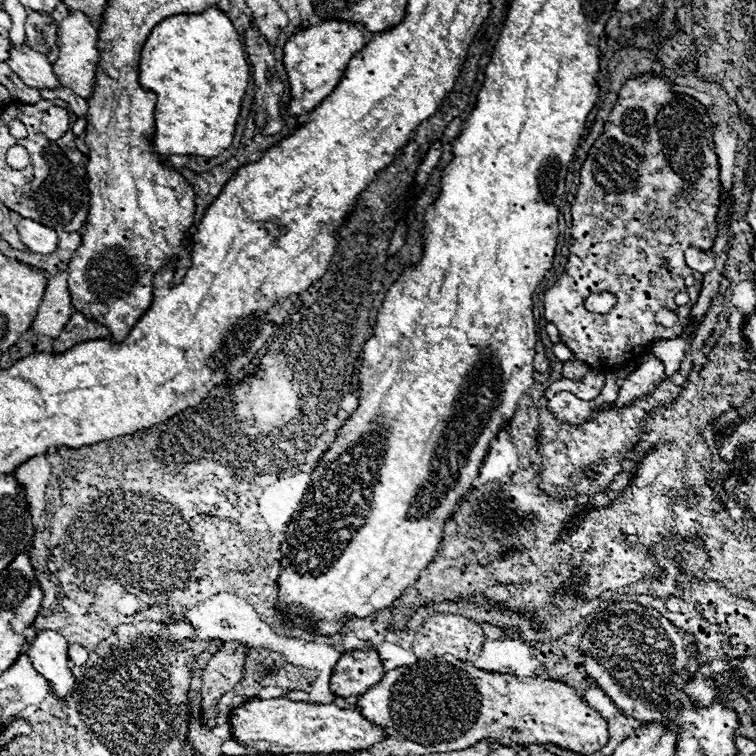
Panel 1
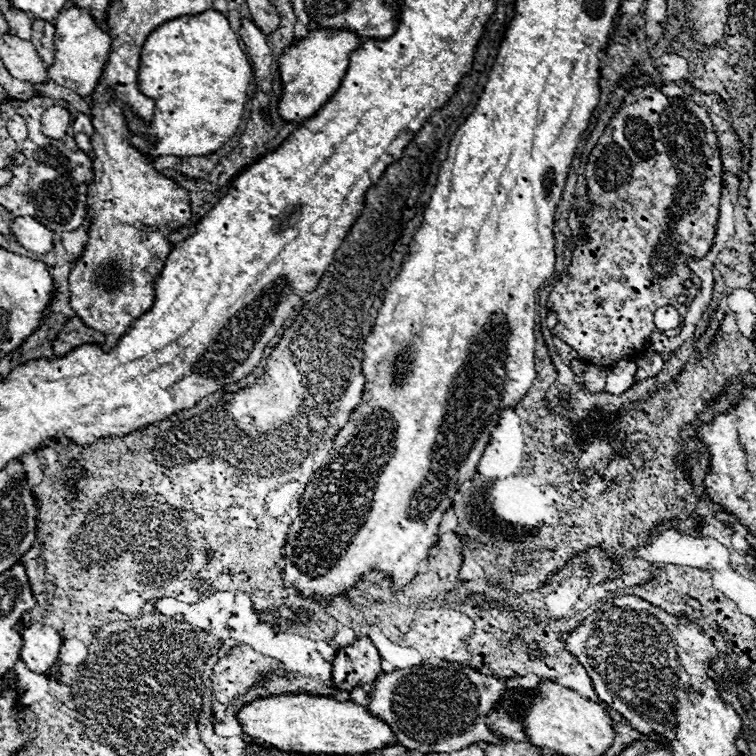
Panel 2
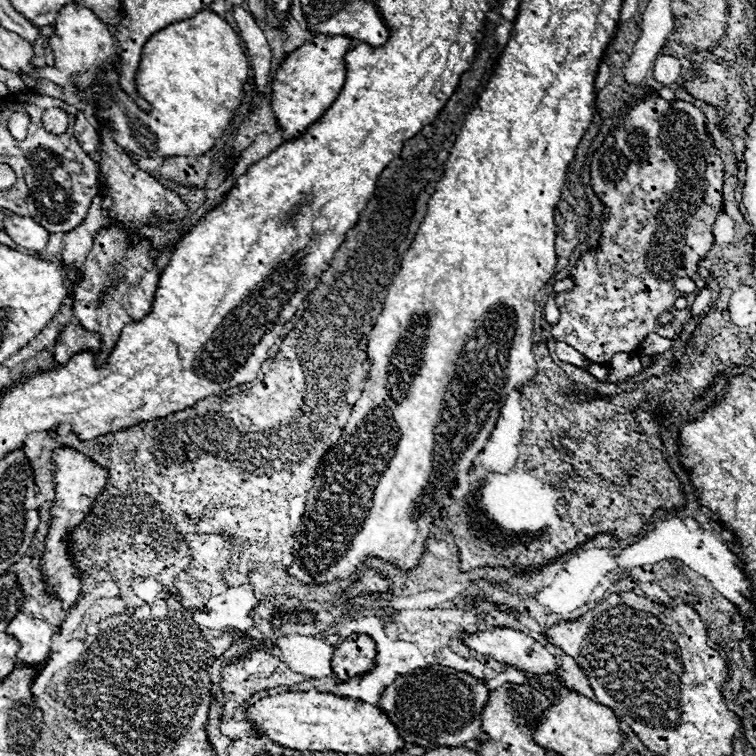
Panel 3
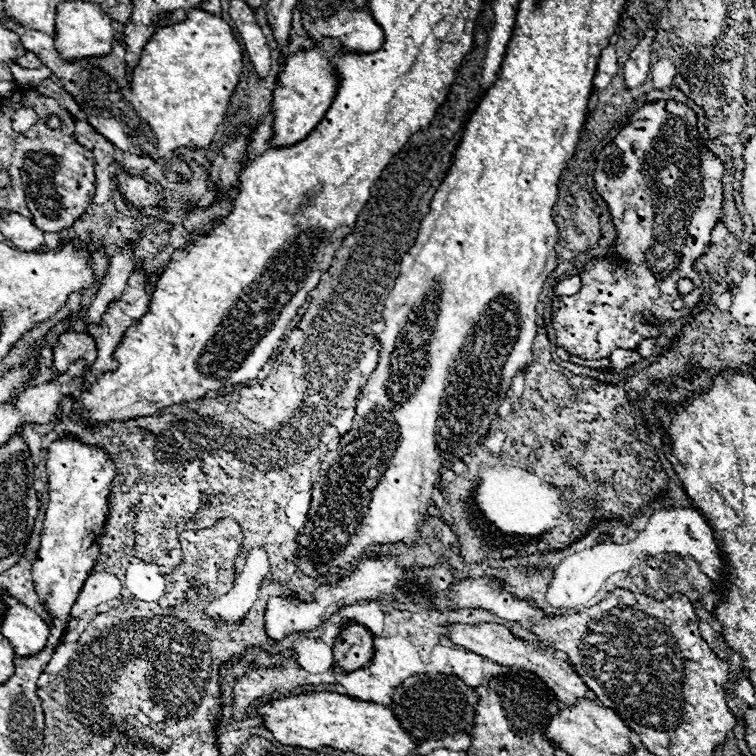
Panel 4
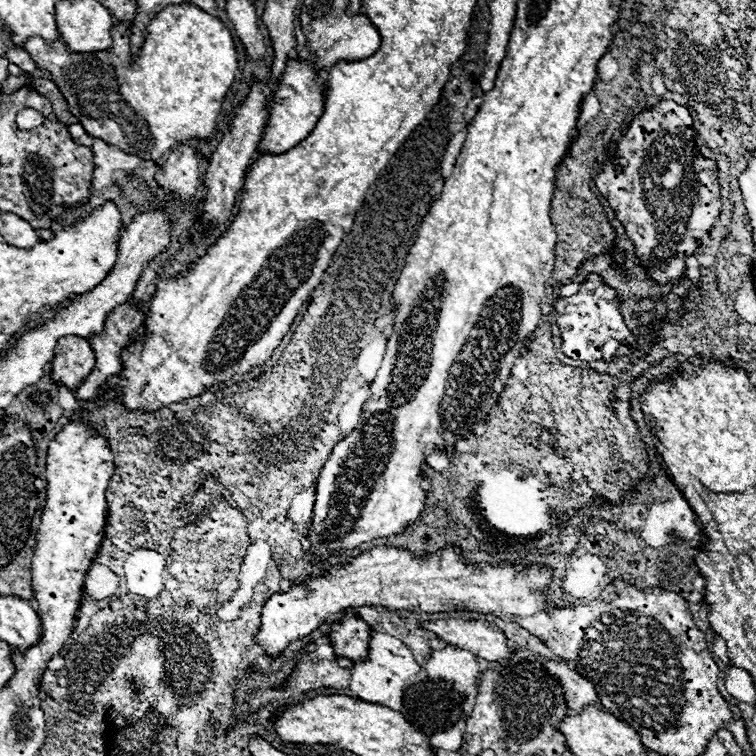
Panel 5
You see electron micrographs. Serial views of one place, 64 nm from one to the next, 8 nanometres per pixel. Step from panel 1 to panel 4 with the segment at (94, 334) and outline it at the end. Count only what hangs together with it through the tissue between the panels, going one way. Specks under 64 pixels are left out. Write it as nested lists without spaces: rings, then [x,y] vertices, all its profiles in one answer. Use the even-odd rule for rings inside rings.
[[[66,332],[60,334],[56,344],[54,344],[54,370],[66,372],[66,368],[78,360],[84,358],[88,362],[88,366],[94,364],[96,360],[96,342],[82,332]]]

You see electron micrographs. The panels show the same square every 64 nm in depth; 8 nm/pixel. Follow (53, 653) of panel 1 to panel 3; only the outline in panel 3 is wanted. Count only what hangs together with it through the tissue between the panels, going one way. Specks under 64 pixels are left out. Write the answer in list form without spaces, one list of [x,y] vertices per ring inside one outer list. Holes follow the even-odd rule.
[[[18,612],[12,624],[8,624],[8,634],[20,642],[20,664],[38,664],[42,668],[52,658],[52,638],[56,630],[46,622]]]

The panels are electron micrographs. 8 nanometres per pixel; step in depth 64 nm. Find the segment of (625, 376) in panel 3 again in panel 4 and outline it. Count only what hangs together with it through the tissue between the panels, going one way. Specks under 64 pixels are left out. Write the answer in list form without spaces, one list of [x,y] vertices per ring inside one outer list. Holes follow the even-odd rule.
[[[616,348],[610,354],[610,362],[612,362],[612,370],[614,372],[626,372],[630,366],[638,364],[642,360],[642,356],[636,350],[624,350],[624,348]]]

